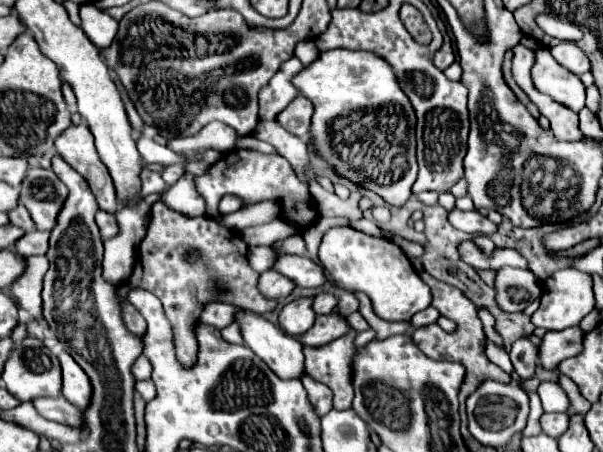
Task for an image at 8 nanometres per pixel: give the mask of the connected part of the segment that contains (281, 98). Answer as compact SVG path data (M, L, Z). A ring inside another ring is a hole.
M293 56L280 66L268 86L260 90L260 120L274 120L276 114L298 96L298 90L292 86L292 78L302 68L303 64Z

